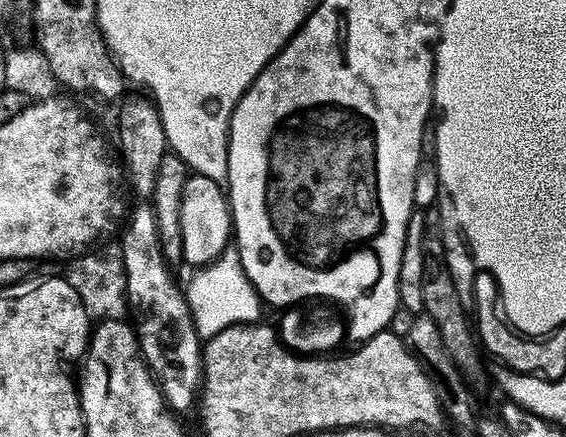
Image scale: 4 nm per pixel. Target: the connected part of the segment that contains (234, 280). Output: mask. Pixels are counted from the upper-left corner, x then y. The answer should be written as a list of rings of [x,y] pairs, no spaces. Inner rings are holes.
[[[227,247],[210,264],[199,267],[195,272],[198,273],[191,278],[190,285],[185,285],[184,295],[199,337],[215,336],[220,334],[220,330],[231,328],[234,324],[253,324],[261,317],[258,315],[263,305],[248,274],[244,274],[237,247]]]

